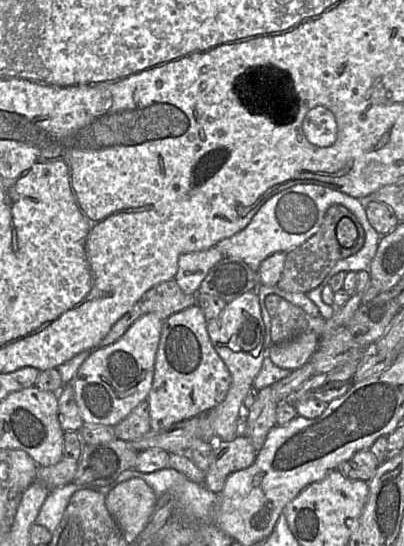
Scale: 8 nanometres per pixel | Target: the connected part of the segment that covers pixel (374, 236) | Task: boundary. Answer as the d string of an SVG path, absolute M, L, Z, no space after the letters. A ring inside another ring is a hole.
M297 184L269 198L243 230L229 238L221 240L215 247L221 251L224 258L238 258L250 268L258 271L262 261L270 255L277 252L287 253L303 244L315 234L321 225L326 210L333 204L345 206L356 216L364 229L365 241L362 248L357 253L339 260L320 285L306 293L308 298L317 305L320 315L325 320L328 320L334 314L335 308L340 307L327 305L323 301L321 297L323 288L329 284L333 276L341 271L359 272L368 270L382 237L370 224L367 218L364 201L329 187L316 184Z

